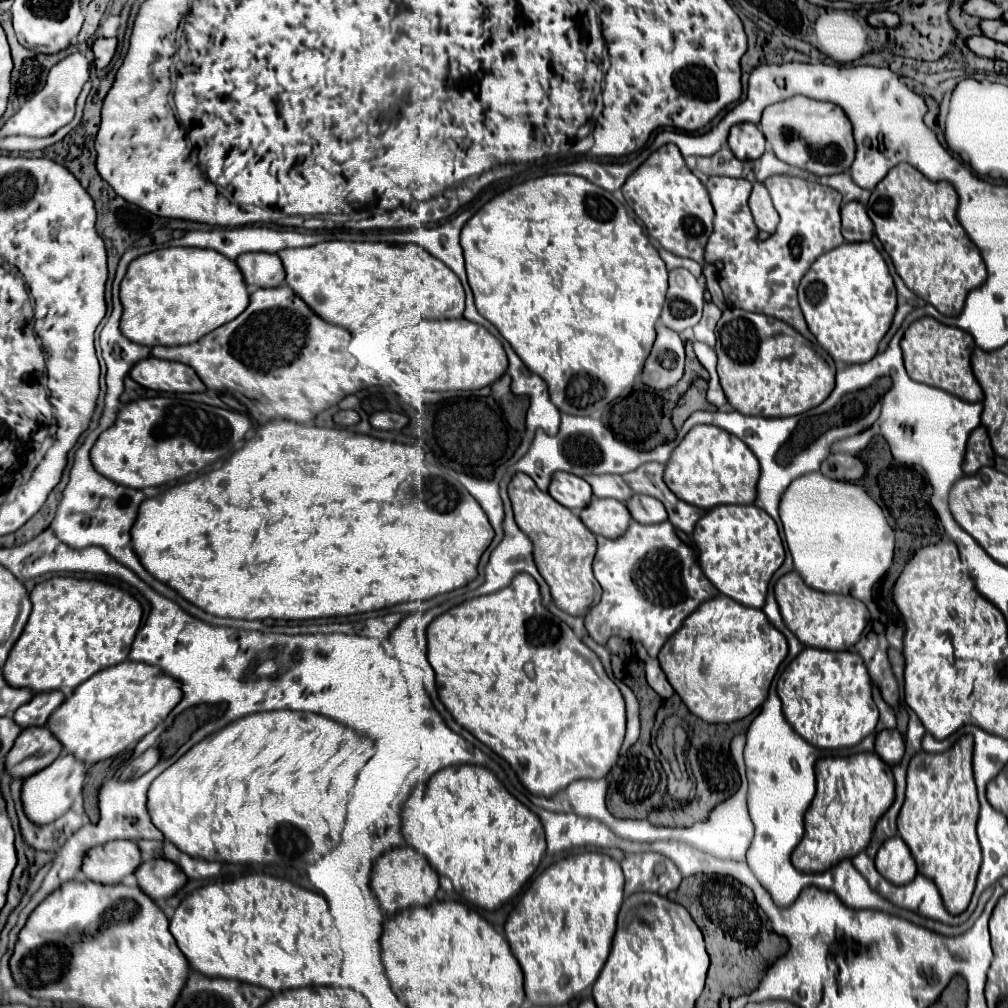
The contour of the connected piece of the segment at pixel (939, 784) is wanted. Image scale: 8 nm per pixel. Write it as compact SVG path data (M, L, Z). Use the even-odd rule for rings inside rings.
M964 734L942 754L918 752L908 766L906 800L898 816L898 832L908 844L918 872L928 876L940 890L950 914L962 914L972 898L982 852L976 836L980 802L972 772L972 736Z

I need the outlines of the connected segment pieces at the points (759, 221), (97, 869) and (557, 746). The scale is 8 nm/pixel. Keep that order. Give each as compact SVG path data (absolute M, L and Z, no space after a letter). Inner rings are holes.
M756 182L750 194L750 210L754 214L754 222L764 232L774 232L778 226L778 212L770 200L770 194L764 184Z
M112 840L86 852L82 872L100 884L118 884L140 866L140 848L132 840Z
M518 574L508 588L502 588L496 594L466 600L460 606L456 606L456 608L444 612L442 616L438 616L428 626L428 660L430 660L430 666L436 672L436 686L438 686L440 700L450 710L450 714L456 718L456 722L460 726L464 726L466 730L470 730L480 742L484 742L488 748L492 748L498 756L502 756L514 768L520 782L532 794L552 796L552 794L564 790L574 780L604 778L610 772L610 768L616 764L618 752L622 748L624 734L626 734L626 706L624 706L622 692L618 690L618 686L604 672L600 658L572 632L572 628L568 624L564 624L560 618L556 618L550 610L546 610L542 606L540 588L530 574Z

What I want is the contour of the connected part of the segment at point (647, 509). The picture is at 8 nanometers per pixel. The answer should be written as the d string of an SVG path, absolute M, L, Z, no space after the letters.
M632 496L628 500L628 510L640 524L660 524L668 518L664 504L650 496Z

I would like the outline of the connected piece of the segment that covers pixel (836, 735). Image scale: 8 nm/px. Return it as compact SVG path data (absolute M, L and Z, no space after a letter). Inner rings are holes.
M804 648L780 674L778 696L790 726L816 748L850 748L860 744L878 724L872 680L856 652Z

